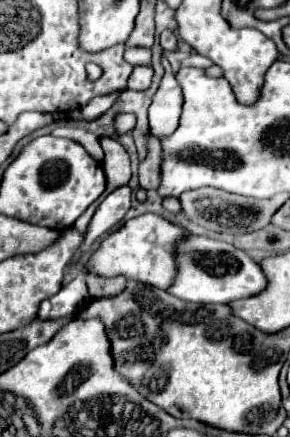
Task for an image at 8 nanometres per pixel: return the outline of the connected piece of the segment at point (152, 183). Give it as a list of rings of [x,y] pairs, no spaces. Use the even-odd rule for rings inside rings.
[[[147,133],[147,141],[149,141],[149,151],[147,151],[147,159],[139,165],[139,185],[141,189],[157,189],[159,187],[159,165],[161,165],[161,143]]]

